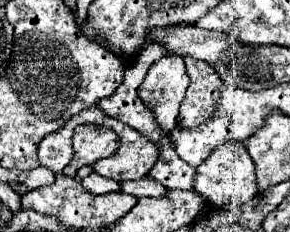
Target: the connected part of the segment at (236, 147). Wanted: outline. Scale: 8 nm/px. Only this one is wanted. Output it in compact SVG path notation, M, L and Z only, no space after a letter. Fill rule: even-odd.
M226 142L214 148L214 152L210 152L210 156L196 168L194 192L198 192L202 198L206 198L216 206L244 204L252 200L258 194L256 168L254 168L254 160L246 152L244 142Z

